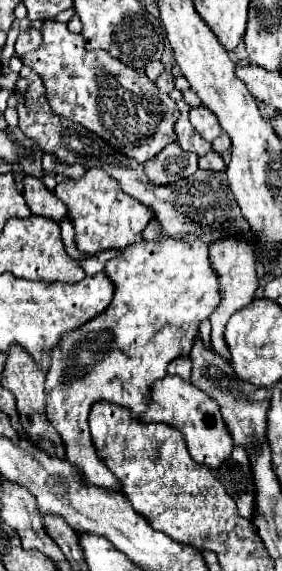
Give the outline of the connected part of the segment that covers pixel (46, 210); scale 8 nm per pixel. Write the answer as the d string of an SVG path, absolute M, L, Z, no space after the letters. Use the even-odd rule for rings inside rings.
M25 174L23 178L23 198L33 214L47 216L55 222L67 216L65 204L61 204L61 200L57 200L57 196L51 190L47 190L39 178L31 174Z

